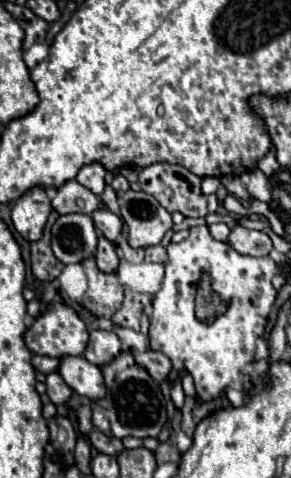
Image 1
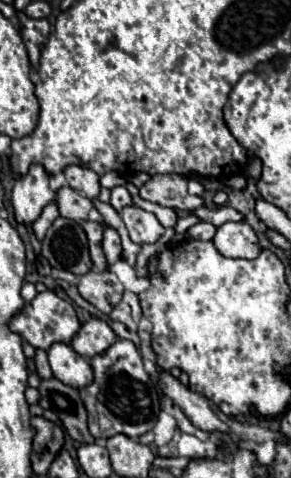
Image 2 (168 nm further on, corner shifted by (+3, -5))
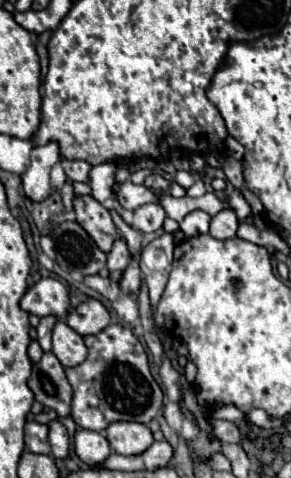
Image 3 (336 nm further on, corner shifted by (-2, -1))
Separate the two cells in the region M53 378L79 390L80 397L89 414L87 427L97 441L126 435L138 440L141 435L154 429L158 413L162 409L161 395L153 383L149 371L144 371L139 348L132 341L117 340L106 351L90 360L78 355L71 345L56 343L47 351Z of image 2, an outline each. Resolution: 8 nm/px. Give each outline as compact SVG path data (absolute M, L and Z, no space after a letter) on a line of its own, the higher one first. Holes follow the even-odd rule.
M117 340L106 351L95 355L89 362L94 372L94 382L79 390L80 397L89 414L87 427L97 441L126 435L138 440L141 435L154 429L158 413L162 409L161 395L153 383L149 371L144 371L139 348L132 341Z
M56 343L47 351L53 378L73 387L83 389L94 382L94 372L89 360L78 355L71 345Z

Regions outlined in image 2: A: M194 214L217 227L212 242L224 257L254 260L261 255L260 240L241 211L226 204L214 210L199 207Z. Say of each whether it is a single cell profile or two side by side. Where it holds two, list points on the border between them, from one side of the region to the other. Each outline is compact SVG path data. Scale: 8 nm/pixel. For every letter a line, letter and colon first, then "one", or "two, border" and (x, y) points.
A: two, border (244, 222), (228, 221), (217, 227)

